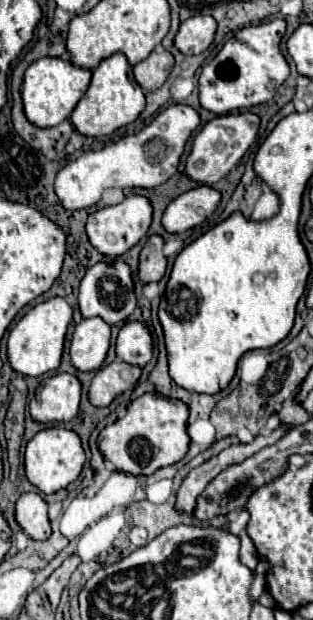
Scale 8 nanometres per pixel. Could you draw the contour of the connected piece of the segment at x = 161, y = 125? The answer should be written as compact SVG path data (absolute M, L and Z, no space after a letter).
M172 104L162 110L144 130L122 137L100 150L84 152L56 174L54 192L60 206L66 210L92 208L100 202L102 192L108 188L156 188L164 184L176 172L186 140L198 124L200 116L194 108L186 104Z

